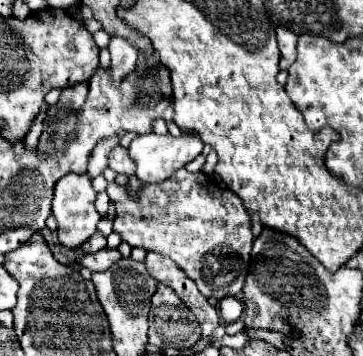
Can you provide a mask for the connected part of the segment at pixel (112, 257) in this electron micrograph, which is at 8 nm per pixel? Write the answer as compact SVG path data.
M102 249L98 253L90 253L90 255L84 255L80 259L80 265L82 267L88 267L90 271L106 271L114 261L118 261L122 255L118 249Z

